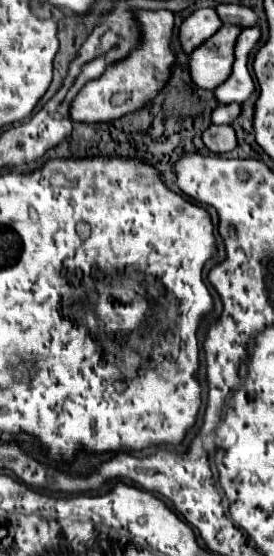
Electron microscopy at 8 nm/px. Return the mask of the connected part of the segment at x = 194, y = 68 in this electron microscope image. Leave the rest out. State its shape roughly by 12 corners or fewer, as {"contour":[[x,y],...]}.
{"contour":[[223,25],[189,53],[187,71],[201,89],[231,71],[241,27]]}

